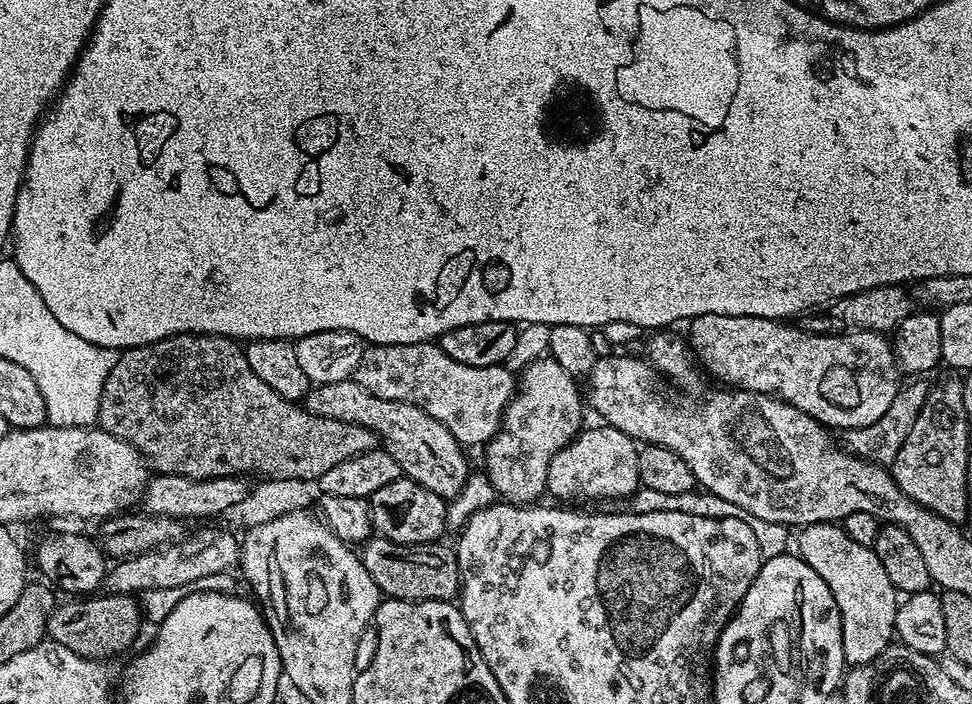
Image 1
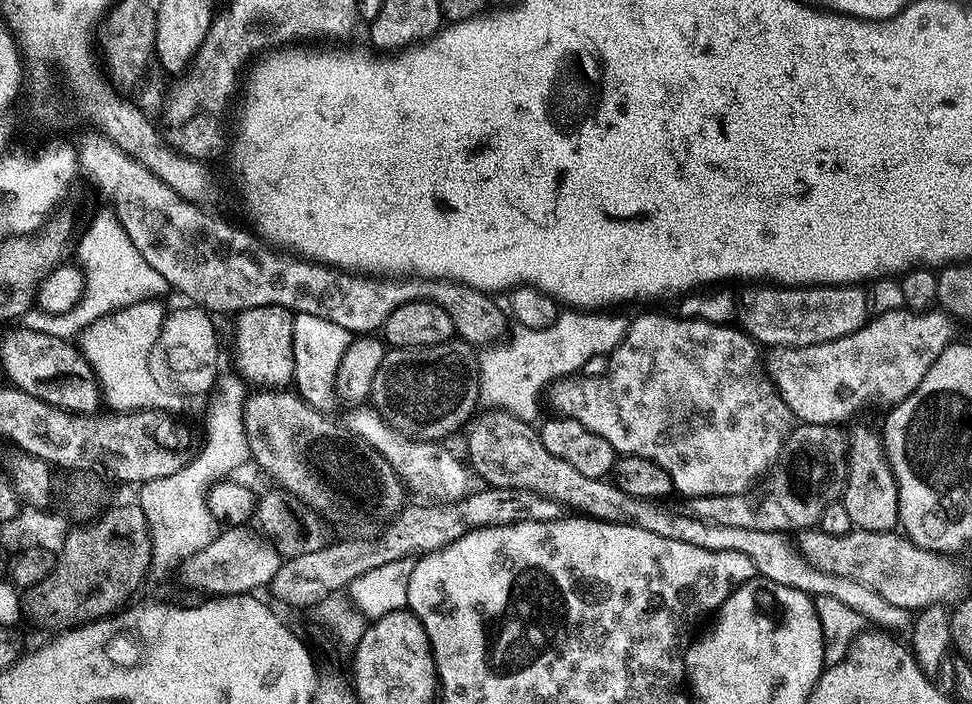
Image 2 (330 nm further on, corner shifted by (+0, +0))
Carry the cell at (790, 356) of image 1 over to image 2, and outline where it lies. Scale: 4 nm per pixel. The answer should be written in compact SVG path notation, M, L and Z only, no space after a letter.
M900 307L892 312L873 315L867 324L846 338L797 348L773 347L769 351L772 353L766 356L766 371L797 421L840 426L843 420L850 419L867 404L895 406L903 402L916 389L918 382L926 378L926 370L934 366L934 358L942 354L947 344L953 343L952 327L952 318L943 310L909 312L907 308Z

